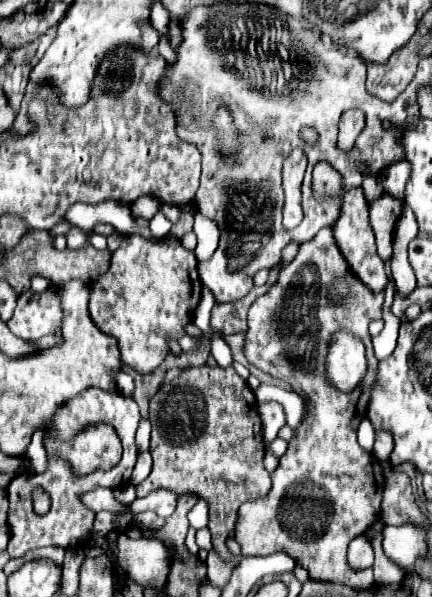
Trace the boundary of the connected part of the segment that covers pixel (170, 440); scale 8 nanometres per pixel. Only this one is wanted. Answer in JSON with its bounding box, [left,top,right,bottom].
[136,365,270,543]

